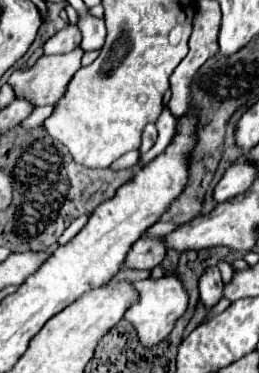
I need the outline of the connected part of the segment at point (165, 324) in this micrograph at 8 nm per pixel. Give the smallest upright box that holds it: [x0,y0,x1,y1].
[125,274,189,348]

